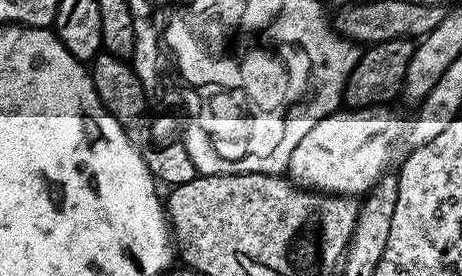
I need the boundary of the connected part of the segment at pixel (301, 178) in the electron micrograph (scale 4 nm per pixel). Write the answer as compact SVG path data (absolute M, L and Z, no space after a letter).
M341 109L323 117L310 127L310 131L299 141L291 153L287 175L298 187L306 191L319 191L322 195L348 195L361 197L372 192L375 184L386 174L393 146L397 143L397 130L401 123L393 115L377 115L373 109Z

